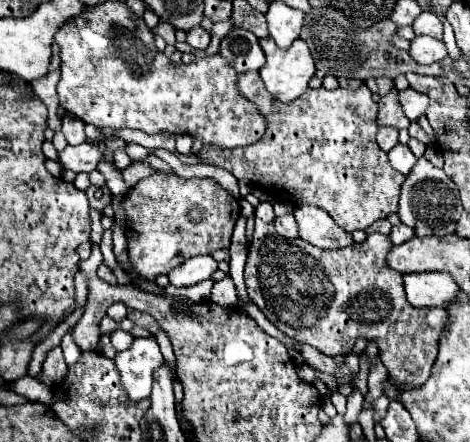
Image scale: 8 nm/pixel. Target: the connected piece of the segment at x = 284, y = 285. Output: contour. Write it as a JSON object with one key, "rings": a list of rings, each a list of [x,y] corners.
{"rings":[[[261,202],[255,214],[255,234],[251,240],[247,264],[245,264],[245,284],[251,300],[259,306],[259,310],[267,316],[271,324],[275,324],[281,332],[297,342],[305,342],[325,356],[349,354],[357,338],[375,340],[379,346],[381,360],[389,370],[389,378],[395,384],[425,384],[431,374],[431,366],[437,358],[439,332],[447,322],[447,310],[423,310],[413,308],[403,290],[403,276],[385,266],[387,252],[391,250],[391,240],[385,234],[369,234],[365,242],[353,244],[339,250],[321,250],[311,246],[309,242],[295,238],[287,240],[275,234],[273,230],[273,206],[269,202]]]}

